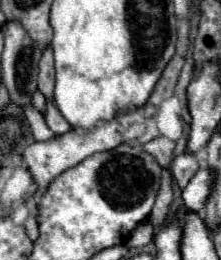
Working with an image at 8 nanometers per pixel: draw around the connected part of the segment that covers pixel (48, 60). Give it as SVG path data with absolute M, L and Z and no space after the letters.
M45 47L39 59L39 77L37 87L47 97L53 99L53 85L55 85L55 69L53 69L53 51L51 47Z

